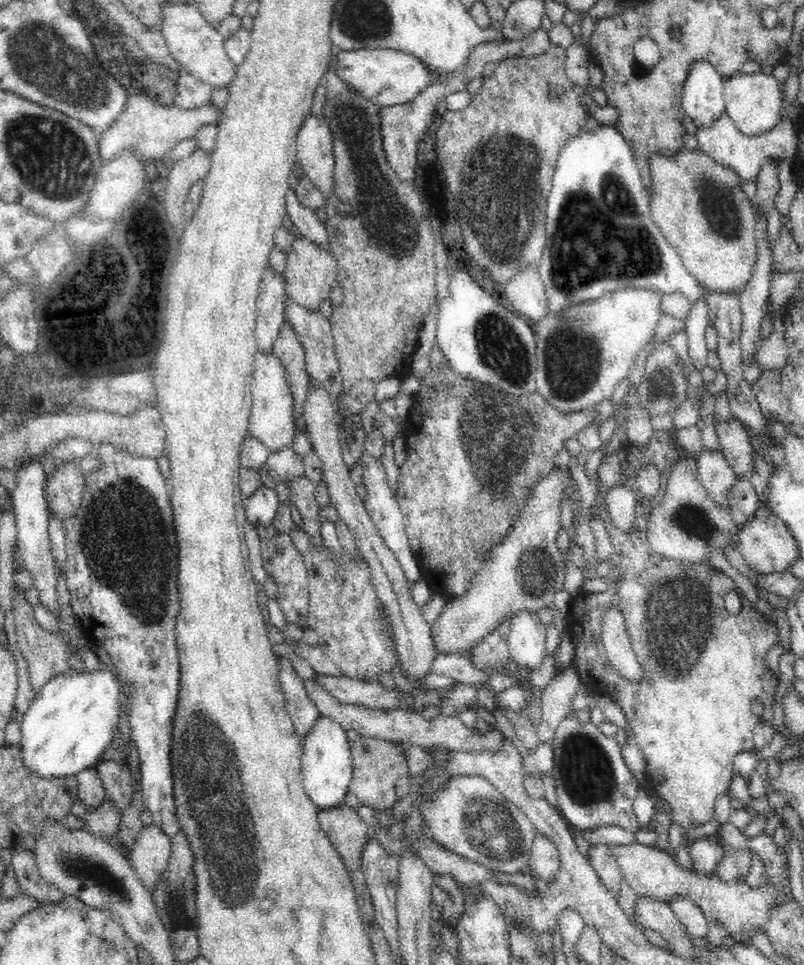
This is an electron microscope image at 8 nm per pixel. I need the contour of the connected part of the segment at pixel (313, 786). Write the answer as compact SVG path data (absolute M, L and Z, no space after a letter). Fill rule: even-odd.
M322 715L302 739L301 779L304 790L319 810L344 802L353 777L354 763L348 734L340 722L330 715Z

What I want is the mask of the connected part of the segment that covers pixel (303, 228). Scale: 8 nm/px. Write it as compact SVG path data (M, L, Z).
M288 188L285 194L285 209L288 219L292 220L300 237L306 237L318 243L324 249L329 248L325 225L316 217L316 210L302 205L296 191Z

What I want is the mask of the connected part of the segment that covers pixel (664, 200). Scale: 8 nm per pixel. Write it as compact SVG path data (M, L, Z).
M679 148L677 151L664 155L664 153L651 152L649 154L650 175L648 203L652 220L661 231L663 239L674 249L678 258L682 261L683 267L695 278L699 283L706 287L710 293L737 291L740 292L746 286L747 280L750 278L753 264L757 259L757 250L755 243L755 214L753 211L752 199L744 192L744 180L732 168L728 168L724 164L719 164L714 160L712 155L704 152L702 149Z

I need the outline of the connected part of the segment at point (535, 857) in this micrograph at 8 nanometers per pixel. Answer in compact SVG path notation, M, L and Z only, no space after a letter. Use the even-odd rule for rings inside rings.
M539 832L530 852L529 867L544 882L554 882L561 868L561 855L557 846Z

